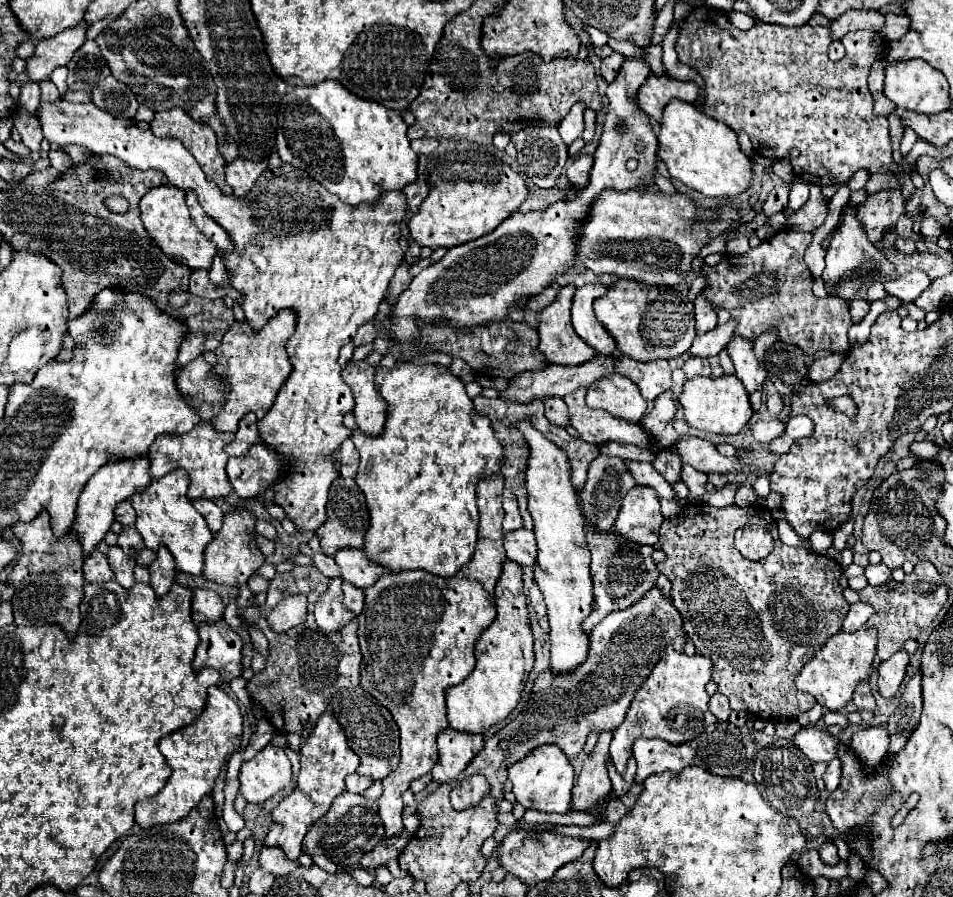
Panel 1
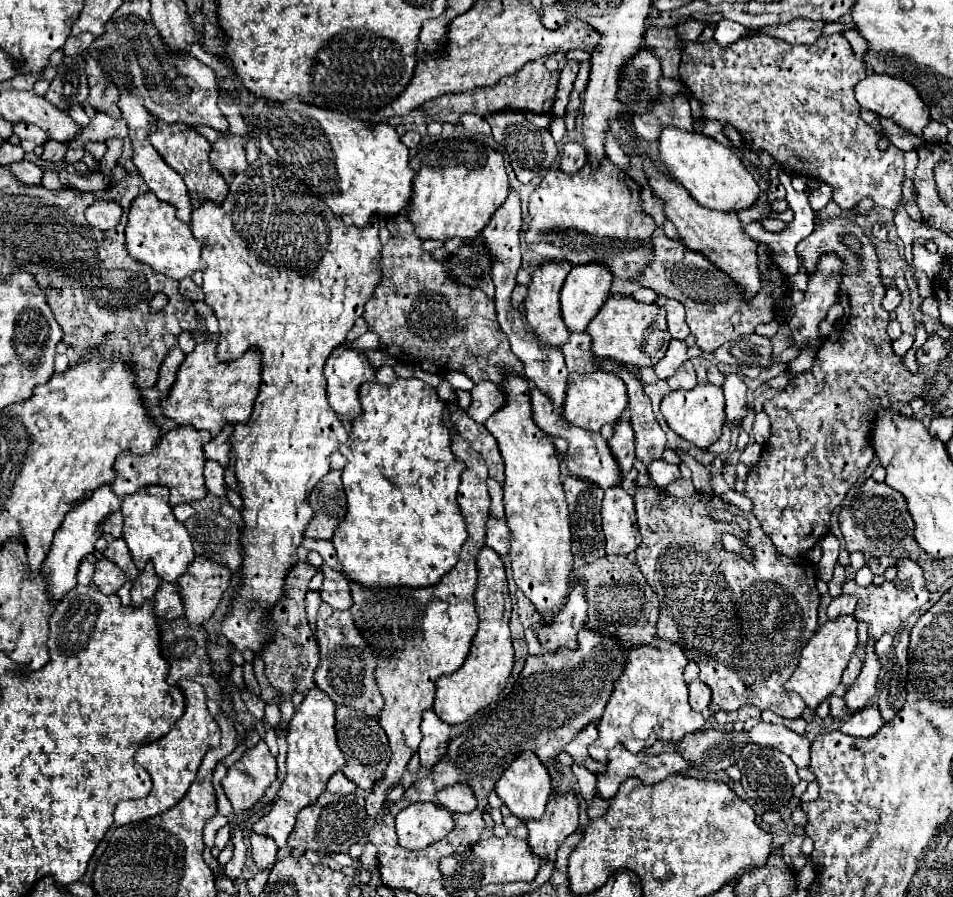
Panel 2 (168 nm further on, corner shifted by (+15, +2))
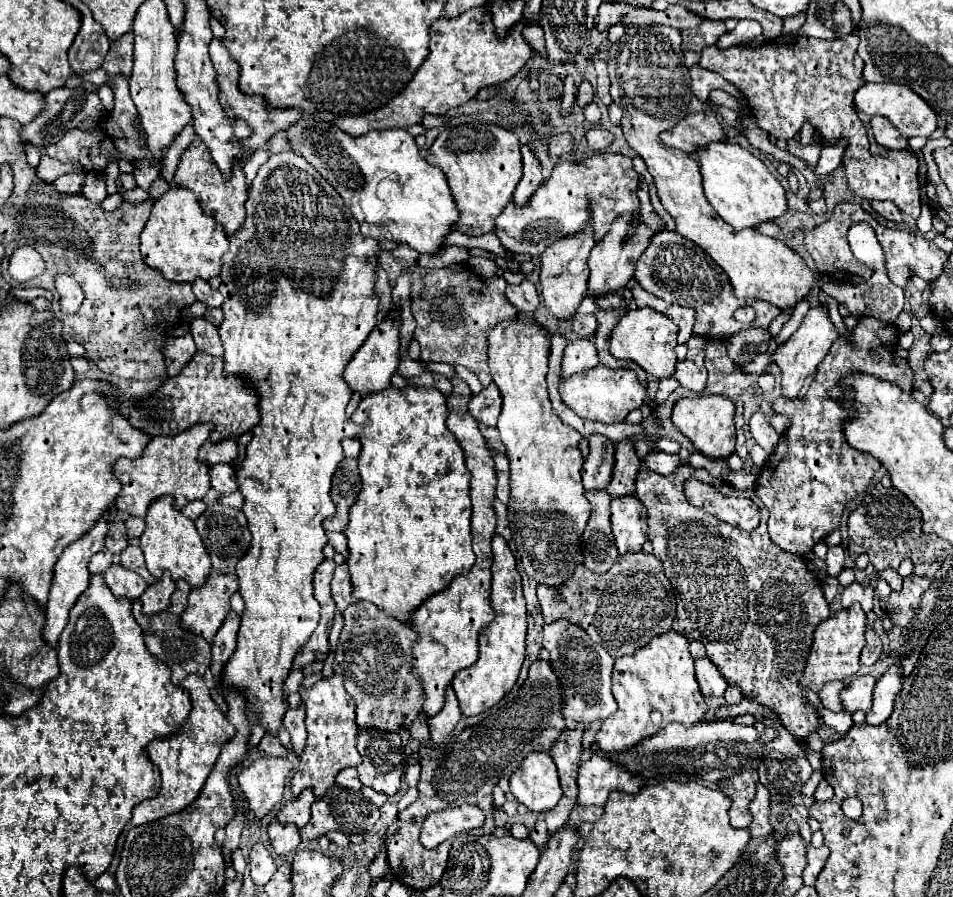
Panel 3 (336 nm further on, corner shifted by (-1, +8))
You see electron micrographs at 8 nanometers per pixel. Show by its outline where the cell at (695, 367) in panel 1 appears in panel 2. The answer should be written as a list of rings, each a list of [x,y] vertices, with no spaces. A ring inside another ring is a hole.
[[[684,362],[672,378],[668,378],[670,390],[692,390],[696,386],[696,372],[692,362]]]

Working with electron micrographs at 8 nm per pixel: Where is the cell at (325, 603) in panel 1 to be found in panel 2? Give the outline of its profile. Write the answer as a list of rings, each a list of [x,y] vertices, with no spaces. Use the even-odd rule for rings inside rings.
[[[322,602],[318,608],[316,628],[318,628],[316,638],[318,638],[318,646],[320,646],[320,664],[314,674],[316,686],[320,690],[324,690],[334,700],[336,706],[352,706],[352,708],[368,714],[370,718],[378,720],[380,710],[384,706],[384,698],[382,698],[382,694],[376,686],[376,678],[374,678],[378,656],[366,644],[360,630],[356,630],[352,614],[344,614]]]

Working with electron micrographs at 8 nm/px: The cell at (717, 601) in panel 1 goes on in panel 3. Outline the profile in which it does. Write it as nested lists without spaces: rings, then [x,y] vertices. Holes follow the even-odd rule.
[[[644,468],[644,470],[640,470],[638,476],[636,476],[636,496],[638,496],[638,498],[644,502],[644,506],[648,508],[648,540],[650,540],[652,546],[654,546],[654,556],[664,564],[664,574],[668,576],[668,580],[670,580],[670,584],[672,584],[672,588],[674,588],[674,592],[676,592],[676,604],[678,604],[678,606],[676,606],[676,618],[674,618],[672,628],[674,628],[676,632],[684,634],[688,640],[698,640],[698,642],[702,642],[704,648],[706,648],[706,652],[708,652],[708,658],[716,664],[716,668],[722,672],[722,676],[728,680],[728,684],[736,684],[736,686],[742,690],[744,698],[754,700],[754,702],[762,704],[762,706],[774,710],[774,712],[780,716],[782,724],[792,732],[792,736],[794,736],[796,740],[806,740],[808,734],[810,734],[812,730],[818,728],[818,712],[816,712],[816,708],[808,702],[808,698],[806,698],[806,688],[800,686],[800,678],[802,678],[804,668],[806,668],[806,660],[808,660],[808,654],[810,654],[814,630],[816,630],[816,626],[818,626],[820,622],[824,622],[824,620],[830,618],[830,608],[828,608],[828,602],[826,602],[826,598],[824,598],[822,584],[820,584],[820,580],[816,578],[816,574],[808,568],[808,564],[804,562],[802,556],[792,554],[792,552],[784,552],[784,550],[780,550],[780,548],[770,540],[770,534],[768,534],[767,528],[769,511],[757,497],[754,490],[754,495],[752,495],[752,492],[749,492],[749,496],[758,507],[760,507],[761,520],[758,527],[753,532],[747,532],[746,530],[742,530],[742,528],[732,526],[732,524],[726,524],[726,522],[716,520],[714,516],[702,512],[700,508],[694,508],[694,506],[684,498],[684,480],[692,478],[694,474],[696,474],[694,468],[690,468],[688,474],[686,474],[684,468],[678,468],[672,476],[660,476],[660,474],[656,474],[656,472]]]

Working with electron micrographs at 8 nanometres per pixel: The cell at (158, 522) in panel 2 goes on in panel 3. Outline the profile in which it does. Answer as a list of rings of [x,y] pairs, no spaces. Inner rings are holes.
[[[160,496],[156,498],[148,512],[146,512],[146,528],[140,536],[140,548],[146,558],[146,566],[150,574],[158,580],[164,570],[172,574],[172,580],[186,580],[192,588],[200,586],[210,572],[210,556],[200,540],[200,534],[196,530],[196,524],[188,520],[180,510],[174,508],[172,496]]]

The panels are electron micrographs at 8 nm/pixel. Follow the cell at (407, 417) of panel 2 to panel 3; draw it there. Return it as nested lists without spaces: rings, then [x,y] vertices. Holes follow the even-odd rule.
[[[390,386],[384,392],[368,394],[368,396],[362,398],[360,406],[352,414],[352,420],[356,424],[362,424],[362,432],[358,436],[360,442],[362,442],[362,452],[360,452],[360,458],[358,458],[362,490],[358,494],[356,504],[350,508],[350,522],[348,522],[346,530],[344,530],[344,534],[348,538],[348,550],[350,550],[348,566],[350,566],[354,596],[358,600],[368,600],[368,602],[376,604],[388,616],[398,616],[400,622],[408,622],[410,612],[418,604],[422,604],[422,600],[426,600],[430,594],[436,594],[436,592],[444,590],[452,582],[452,578],[456,578],[460,574],[468,574],[472,564],[474,564],[472,528],[470,528],[470,514],[472,514],[472,510],[470,510],[470,478],[472,476],[470,476],[470,472],[466,468],[464,450],[456,442],[456,436],[452,436],[452,432],[448,432],[448,428],[446,428],[446,418],[448,418],[446,396],[440,390],[436,390],[436,388],[424,388],[424,386],[408,386],[404,390]]]

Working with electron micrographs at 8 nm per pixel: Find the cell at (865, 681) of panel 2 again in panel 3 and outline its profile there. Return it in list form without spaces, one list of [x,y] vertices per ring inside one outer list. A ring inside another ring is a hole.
[[[858,676],[858,678],[854,678],[844,688],[844,692],[840,694],[844,710],[848,710],[848,712],[856,712],[856,710],[868,712],[870,706],[872,706],[874,686],[876,686],[876,678],[874,676]]]

